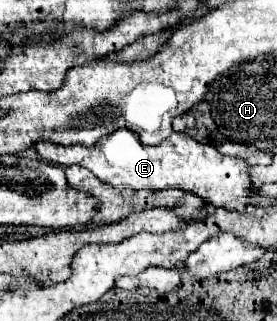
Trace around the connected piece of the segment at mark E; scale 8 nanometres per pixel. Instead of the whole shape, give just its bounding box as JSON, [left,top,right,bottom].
[34,130,256,210]

